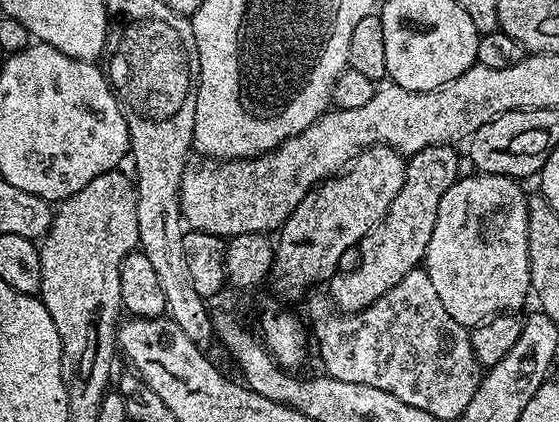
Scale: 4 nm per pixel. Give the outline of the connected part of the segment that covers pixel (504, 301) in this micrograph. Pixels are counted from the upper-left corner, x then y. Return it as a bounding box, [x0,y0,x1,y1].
[424,174,532,329]

